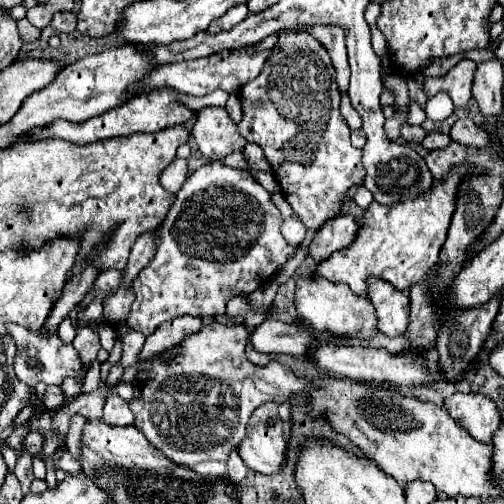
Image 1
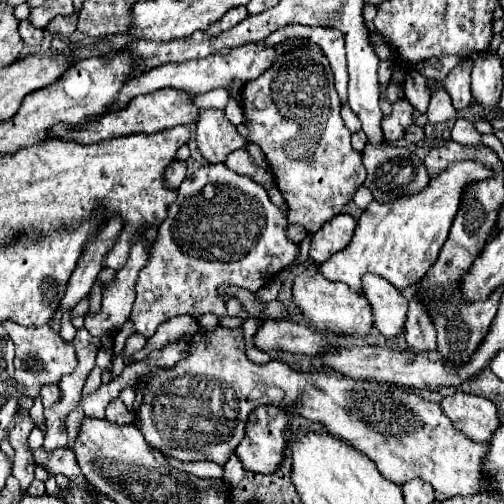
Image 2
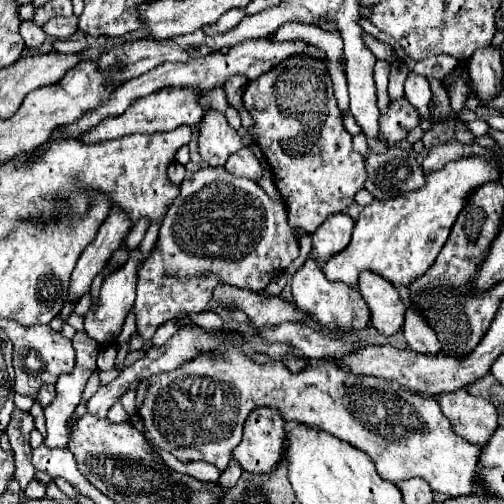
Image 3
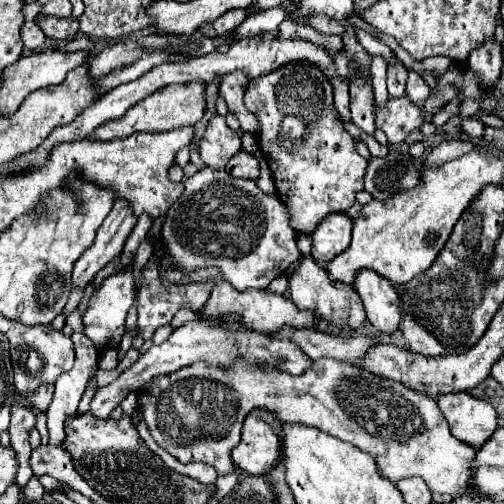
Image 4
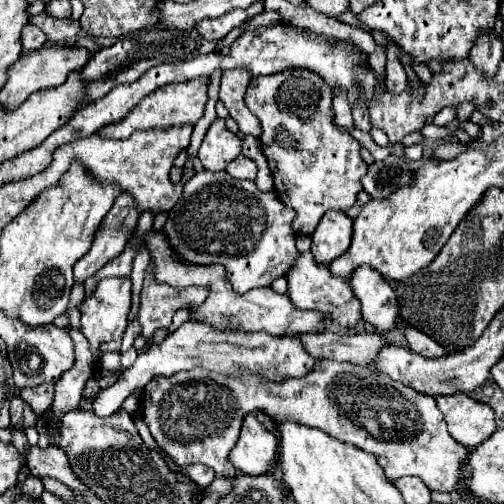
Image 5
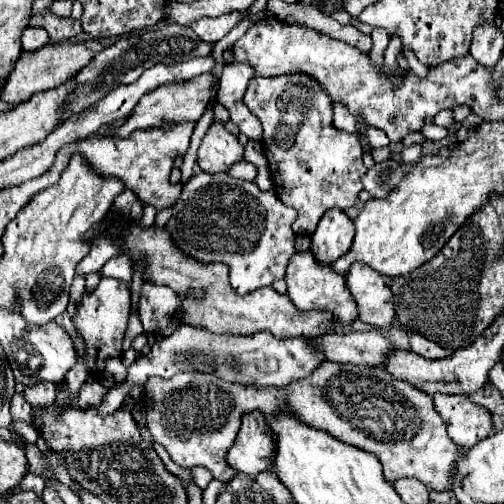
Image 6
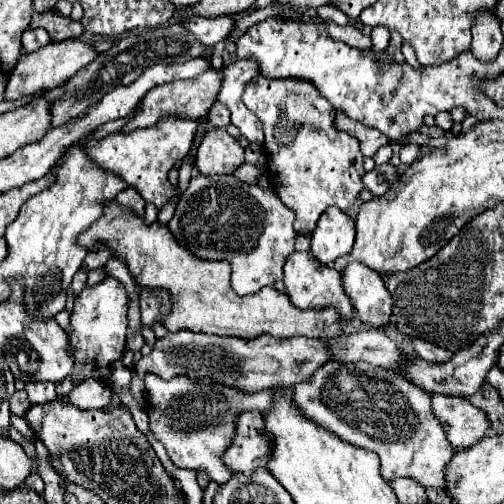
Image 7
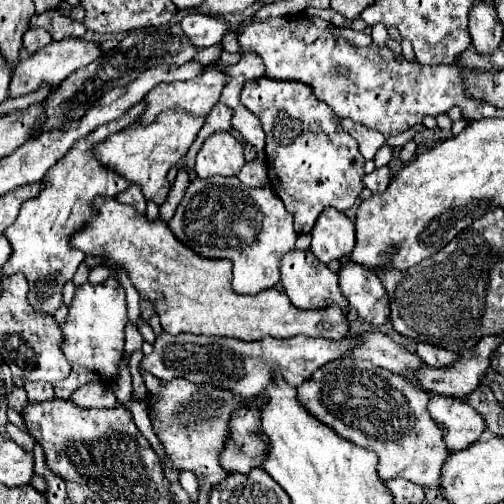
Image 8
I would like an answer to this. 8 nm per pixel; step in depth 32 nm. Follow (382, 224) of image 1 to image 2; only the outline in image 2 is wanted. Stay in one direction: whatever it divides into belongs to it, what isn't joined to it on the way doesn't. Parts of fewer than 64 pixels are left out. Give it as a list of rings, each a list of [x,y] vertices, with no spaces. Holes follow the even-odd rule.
[[[452,162],[444,172],[430,176],[428,188],[412,196],[402,196],[400,200],[392,200],[388,204],[370,202],[356,224],[356,232],[348,248],[336,252],[330,260],[320,264],[320,272],[328,280],[344,282],[358,292],[362,286],[362,276],[366,272],[386,278],[398,290],[414,286],[436,262],[438,252],[448,238],[452,220],[460,208],[466,186],[488,178],[492,178],[492,170],[480,162]]]

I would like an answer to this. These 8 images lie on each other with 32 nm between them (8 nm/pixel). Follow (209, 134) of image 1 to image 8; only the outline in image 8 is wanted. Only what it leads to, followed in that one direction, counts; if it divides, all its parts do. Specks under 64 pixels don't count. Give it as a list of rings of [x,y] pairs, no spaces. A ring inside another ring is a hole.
[[[216,132],[202,144],[196,156],[194,172],[198,178],[210,178],[216,174],[238,176],[244,162],[242,144],[238,144],[238,140],[228,132]]]

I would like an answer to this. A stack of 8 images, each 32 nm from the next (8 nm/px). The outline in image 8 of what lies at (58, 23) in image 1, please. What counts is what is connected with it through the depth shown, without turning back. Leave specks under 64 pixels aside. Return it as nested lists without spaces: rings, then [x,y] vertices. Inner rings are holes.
[[[46,10],[42,14],[34,14],[30,20],[30,28],[46,28],[54,40],[60,40],[64,36],[78,36],[82,38],[86,34],[86,28],[82,22],[72,20],[70,16],[64,16],[60,10]]]

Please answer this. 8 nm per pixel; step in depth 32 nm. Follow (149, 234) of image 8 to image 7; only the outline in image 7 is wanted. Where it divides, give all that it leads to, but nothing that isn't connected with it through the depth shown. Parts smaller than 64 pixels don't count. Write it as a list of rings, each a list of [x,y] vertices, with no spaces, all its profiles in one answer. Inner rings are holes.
[[[114,200],[104,204],[104,214],[100,216],[100,220],[96,220],[84,234],[80,234],[76,242],[92,252],[98,246],[106,246],[110,252],[114,252],[114,258],[126,262],[140,290],[168,290],[172,298],[172,308],[162,322],[168,332],[192,330],[246,340],[258,338],[262,334],[270,334],[274,338],[336,338],[342,334],[342,318],[340,314],[336,314],[334,308],[298,310],[286,294],[274,288],[264,288],[256,294],[238,296],[230,286],[228,262],[200,260],[198,256],[192,256],[192,252],[188,252],[174,240],[168,226],[160,222],[144,224],[144,220],[136,216],[130,208],[114,204]]]

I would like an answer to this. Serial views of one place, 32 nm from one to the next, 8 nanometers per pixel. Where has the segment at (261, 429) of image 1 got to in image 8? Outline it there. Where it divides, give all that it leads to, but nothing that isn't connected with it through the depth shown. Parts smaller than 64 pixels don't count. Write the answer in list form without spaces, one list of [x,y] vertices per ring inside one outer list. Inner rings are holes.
[[[240,406],[232,412],[228,424],[228,440],[220,452],[220,466],[226,472],[246,474],[252,468],[262,466],[266,458],[266,442],[260,434],[260,414],[256,408]]]

